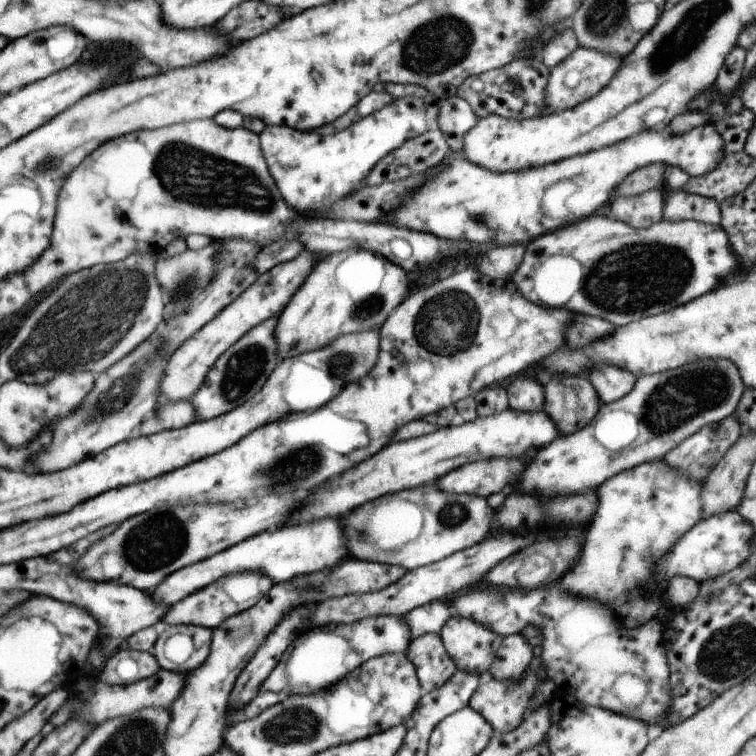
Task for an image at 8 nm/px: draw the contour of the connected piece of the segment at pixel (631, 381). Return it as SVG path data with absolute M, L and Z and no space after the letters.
M599 365L594 367L594 376L590 376L590 382L602 403L614 403L633 390L637 376L616 365Z

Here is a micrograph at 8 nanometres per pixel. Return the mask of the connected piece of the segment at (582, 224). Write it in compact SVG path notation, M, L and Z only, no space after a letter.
M594 213L594 216L587 216L585 219L579 220L578 224L566 225L566 228L559 228L557 231L539 236L534 240L534 244L525 245L526 252L524 253L524 260L521 262L524 264L524 268L520 266L512 278L525 297L528 294L528 297L532 296L536 302L532 276L542 266L542 256L544 256L544 262L552 254L556 254L556 256L568 254L568 258L570 258L570 250L574 250L574 230L576 230L576 260L582 268L580 284L586 282L586 286L582 286L584 288L584 313L592 314L594 317L600 316L600 318L610 321L615 327L672 310L702 296L702 294L706 294L708 290L712 292L714 288L718 288L718 284L724 278L741 271L743 267L741 258L733 251L728 233L720 224L713 225L698 221L675 223L662 219L661 223L653 224L646 230L635 229L613 217L608 218L608 216Z

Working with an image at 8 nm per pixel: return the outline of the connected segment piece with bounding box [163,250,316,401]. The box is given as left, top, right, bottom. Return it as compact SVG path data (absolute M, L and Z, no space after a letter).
M304 250L301 254L302 256L297 256L286 264L278 264L274 272L260 274L240 296L204 324L198 332L189 336L173 352L169 358L170 366L166 370L166 376L163 377L164 401L189 401L200 390L201 384L208 378L210 370L216 366L220 356L254 327L281 314L296 292L306 283L316 264L316 256L312 251Z

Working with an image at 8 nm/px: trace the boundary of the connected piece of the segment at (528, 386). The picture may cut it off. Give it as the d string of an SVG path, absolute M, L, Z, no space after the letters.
M530 378L514 380L506 390L510 392L510 408L518 408L520 412L544 410L544 390L538 382Z

